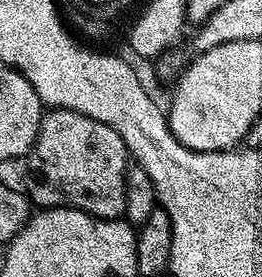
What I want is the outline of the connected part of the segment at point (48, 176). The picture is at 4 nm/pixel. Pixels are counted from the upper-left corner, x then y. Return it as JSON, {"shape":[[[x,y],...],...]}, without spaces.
{"shape":[[[71,109],[46,110],[27,162],[29,172],[23,187],[38,208],[73,207],[96,219],[124,216],[127,205],[125,171],[131,166],[131,156],[123,137],[119,137],[111,125],[103,125],[103,121],[95,121]]]}

